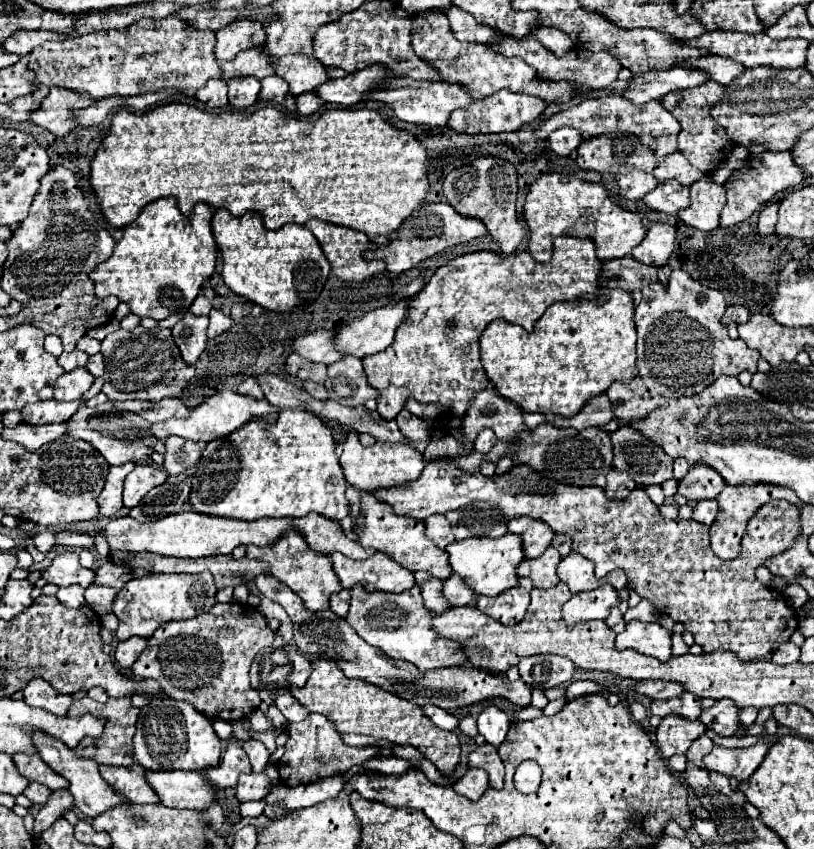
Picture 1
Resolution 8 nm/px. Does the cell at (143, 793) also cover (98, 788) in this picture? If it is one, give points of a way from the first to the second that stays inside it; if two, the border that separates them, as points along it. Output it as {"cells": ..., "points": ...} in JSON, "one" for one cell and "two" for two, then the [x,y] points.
{"cells":"two","points":[[99,764],[100,775],[118,793],[121,793],[124,797],[126,797],[126,799],[128,799],[130,803]]}

